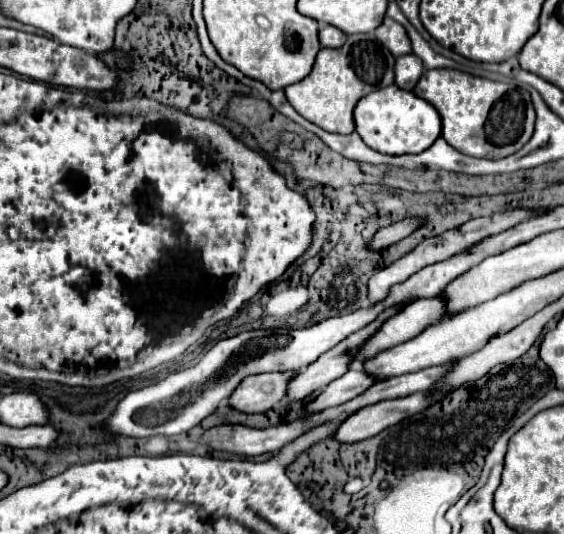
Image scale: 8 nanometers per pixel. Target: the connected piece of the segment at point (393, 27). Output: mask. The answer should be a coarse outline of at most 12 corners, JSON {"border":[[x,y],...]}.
{"border":[[387,16],[375,30],[393,52],[413,52],[405,28]]}

